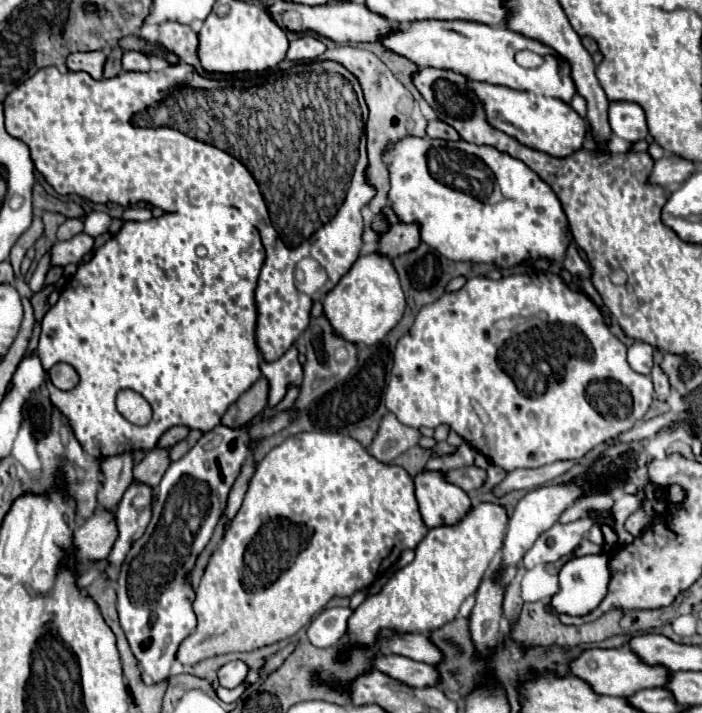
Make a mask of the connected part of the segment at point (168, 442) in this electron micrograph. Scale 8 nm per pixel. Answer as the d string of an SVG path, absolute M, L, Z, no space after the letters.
M184 425L170 427L170 429L164 433L164 439L160 439L158 447L172 447L172 445L176 445L178 441L182 441L188 433L190 433L190 429L188 429L188 427L184 427Z

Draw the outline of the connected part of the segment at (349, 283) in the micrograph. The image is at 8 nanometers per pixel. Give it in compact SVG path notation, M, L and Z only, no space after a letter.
M374 251L358 257L358 261L340 279L340 283L330 293L326 293L322 305L324 315L328 317L332 327L336 327L336 333L354 343L372 345L378 343L402 319L406 299L394 263L386 255Z

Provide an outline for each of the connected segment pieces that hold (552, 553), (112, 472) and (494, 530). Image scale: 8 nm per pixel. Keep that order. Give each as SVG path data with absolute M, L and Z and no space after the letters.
M578 519L574 523L556 523L554 527L550 527L548 531L544 531L538 541L532 545L532 549L524 555L522 565L526 569L532 569L538 563L554 563L560 557L572 553L582 535L595 524L594 519Z
M130 451L106 457L102 461L104 483L98 493L98 501L102 507L114 509L120 503L126 487L132 483L132 471L134 471L134 459Z
M478 503L456 523L440 525L428 531L416 547L412 563L402 567L378 595L368 597L350 617L348 631L356 633L362 645L374 645L378 629L388 627L400 633L438 629L450 623L462 601L476 593L488 565L498 557L508 529L506 507L498 503Z

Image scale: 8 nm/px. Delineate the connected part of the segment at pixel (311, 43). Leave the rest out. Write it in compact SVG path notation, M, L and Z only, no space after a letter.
M304 35L304 37L298 37L290 43L290 49L288 49L288 59L292 61L300 61L300 59L316 59L318 55L322 55L326 51L326 45L312 37L312 35Z

